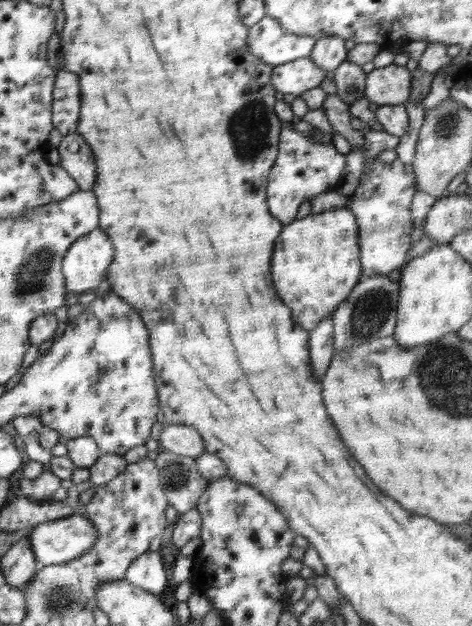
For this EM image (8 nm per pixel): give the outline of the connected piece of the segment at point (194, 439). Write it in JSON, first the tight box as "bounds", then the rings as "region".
{"bounds":[158,425,206,457],"region":[[[164,425],[158,446],[181,456],[198,457],[206,450],[203,438],[195,428],[186,425]]]}

